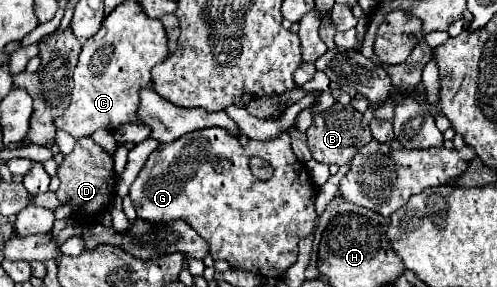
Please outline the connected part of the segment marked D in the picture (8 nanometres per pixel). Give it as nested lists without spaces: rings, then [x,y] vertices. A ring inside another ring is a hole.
[[[83,137],[77,141],[73,153],[65,155],[63,163],[57,169],[57,177],[61,187],[57,189],[57,199],[63,205],[71,207],[71,219],[79,225],[89,225],[95,217],[105,211],[115,195],[115,173],[113,173],[113,159],[111,155],[97,145],[91,137]]]

